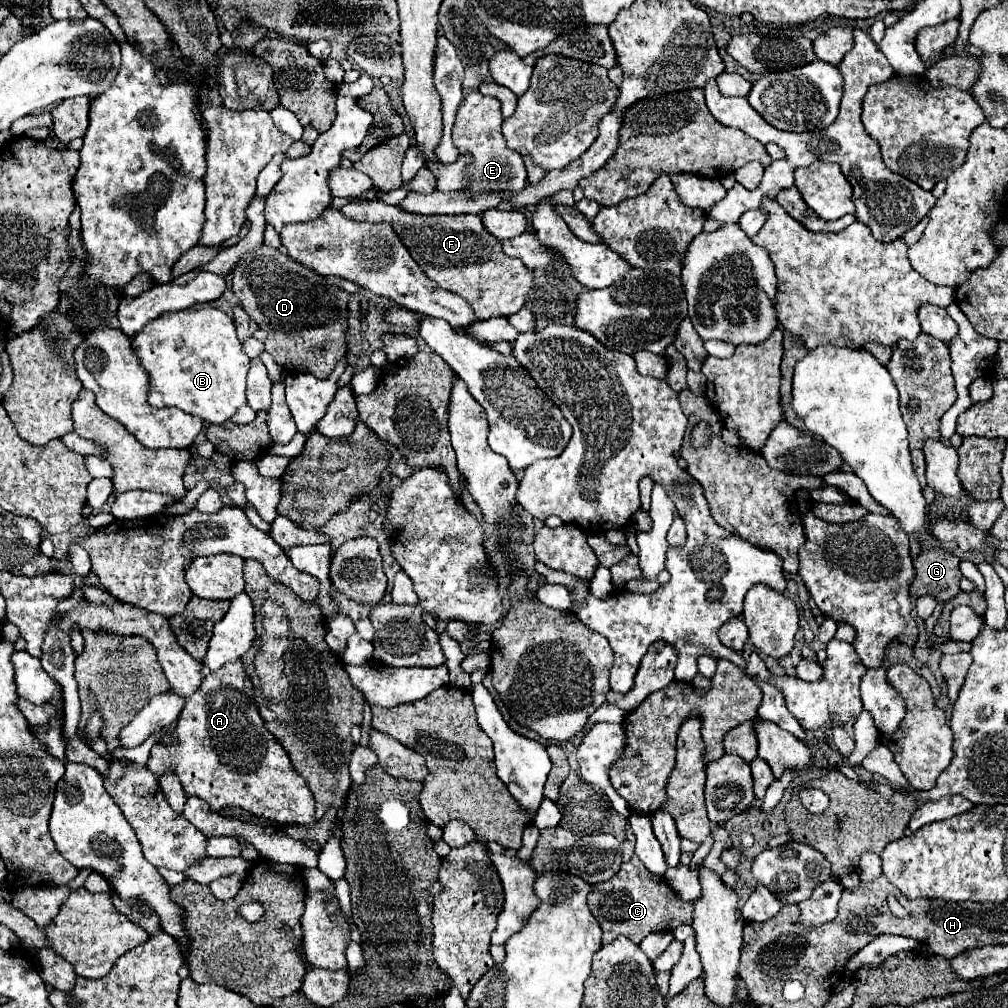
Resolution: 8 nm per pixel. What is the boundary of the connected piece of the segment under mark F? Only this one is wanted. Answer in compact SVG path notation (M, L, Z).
M350 202L342 208L342 214L354 220L390 222L422 272L440 288L464 298L478 320L518 312L534 288L532 270L526 268L522 260L510 258L502 252L500 240L494 240L494 236L486 232L478 214L414 216L400 206L388 206L384 202Z

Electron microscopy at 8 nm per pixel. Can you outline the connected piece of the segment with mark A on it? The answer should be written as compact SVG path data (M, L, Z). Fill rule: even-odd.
M230 662L226 668L208 674L198 690L186 700L176 726L178 744L162 746L156 744L152 748L148 770L152 770L158 778L162 772L174 772L186 794L194 794L210 804L214 812L220 812L224 806L236 806L252 816L272 820L276 824L298 824L298 826L314 826L314 796L304 778L294 770L288 752L282 744L264 728L262 716L256 710L254 698L248 698L252 692L252 680L246 674L242 662Z

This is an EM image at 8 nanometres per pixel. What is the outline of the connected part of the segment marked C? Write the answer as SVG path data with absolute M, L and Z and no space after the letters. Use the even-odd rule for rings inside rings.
M632 856L630 862L624 862L618 874L608 882L592 886L588 906L604 930L602 944L610 944L618 936L628 936L632 942L640 944L650 932L664 932L674 930L680 924L692 924L694 912L690 902L682 902L668 882L662 876L650 874L636 856Z

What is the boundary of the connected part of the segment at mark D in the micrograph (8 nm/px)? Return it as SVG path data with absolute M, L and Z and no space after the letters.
M262 244L258 250L244 254L232 268L232 292L238 296L240 306L246 314L268 332L264 342L266 352L278 362L286 372L310 372L316 378L326 378L334 364L338 364L348 352L348 298L350 294L338 286L328 286L324 276L314 270L290 260L290 256L280 254L276 248Z

